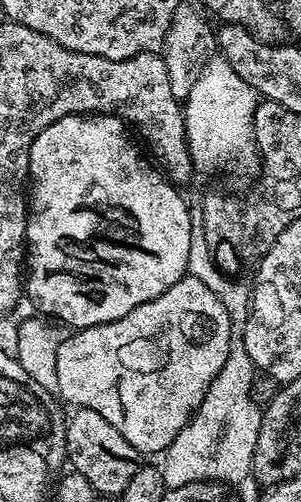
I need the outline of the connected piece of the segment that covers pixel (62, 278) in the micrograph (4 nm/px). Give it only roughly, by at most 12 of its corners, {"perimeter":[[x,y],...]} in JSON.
{"perimeter":[[118,116],[31,146],[23,288],[73,330],[187,272],[194,217]]}

